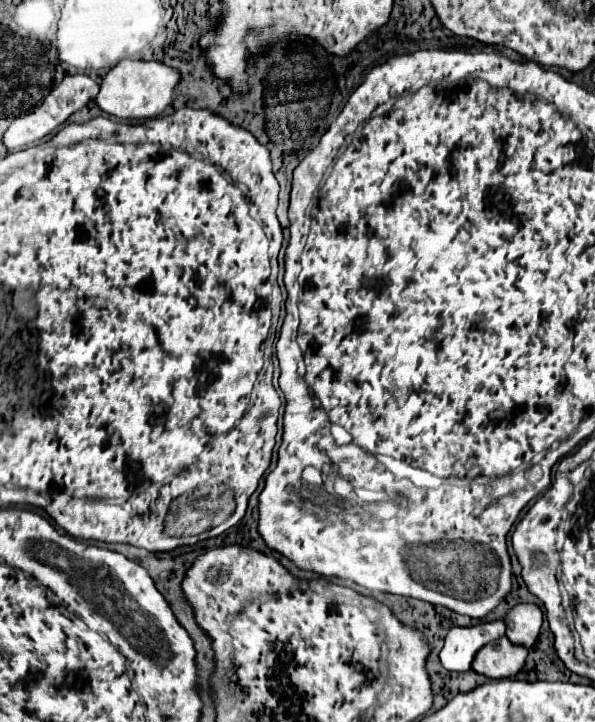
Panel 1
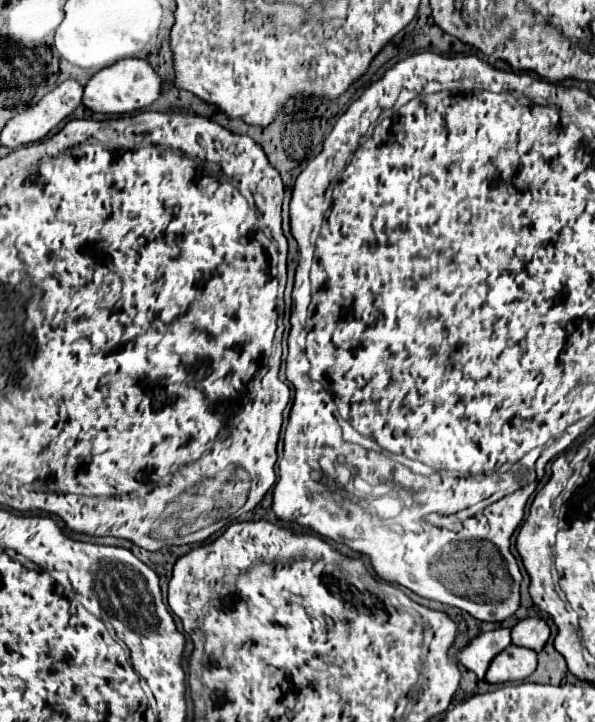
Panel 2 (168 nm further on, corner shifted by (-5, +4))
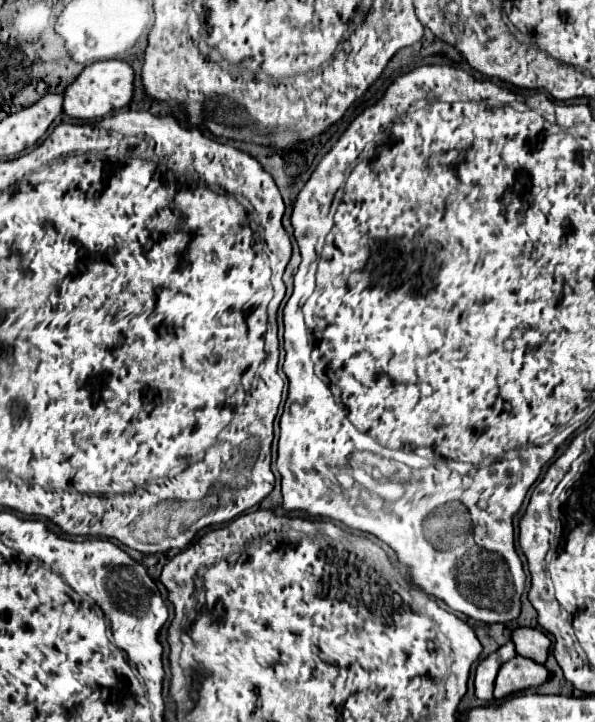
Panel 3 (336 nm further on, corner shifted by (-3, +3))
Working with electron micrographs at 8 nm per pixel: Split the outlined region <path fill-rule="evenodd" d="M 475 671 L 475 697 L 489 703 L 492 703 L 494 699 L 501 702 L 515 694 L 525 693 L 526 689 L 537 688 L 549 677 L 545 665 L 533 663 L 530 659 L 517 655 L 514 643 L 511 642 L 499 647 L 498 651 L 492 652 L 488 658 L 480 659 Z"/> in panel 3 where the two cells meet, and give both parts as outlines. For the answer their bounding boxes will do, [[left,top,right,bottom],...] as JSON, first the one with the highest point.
[[475,643,517,703],[494,655,548,702]]

